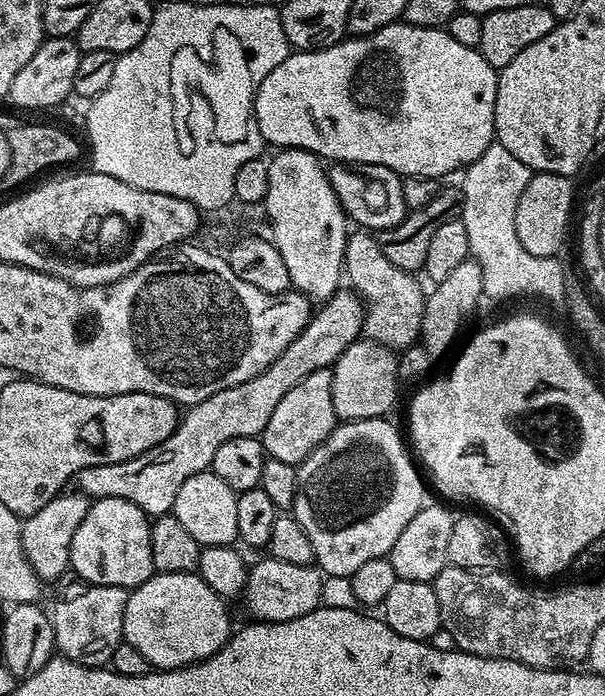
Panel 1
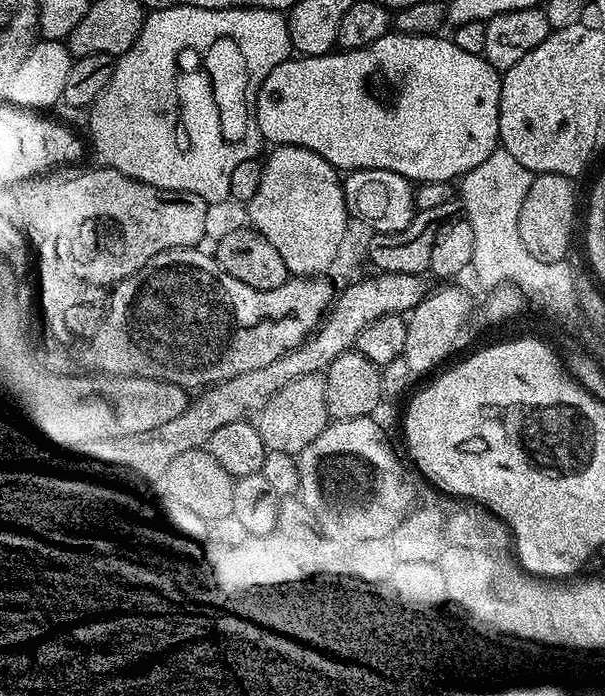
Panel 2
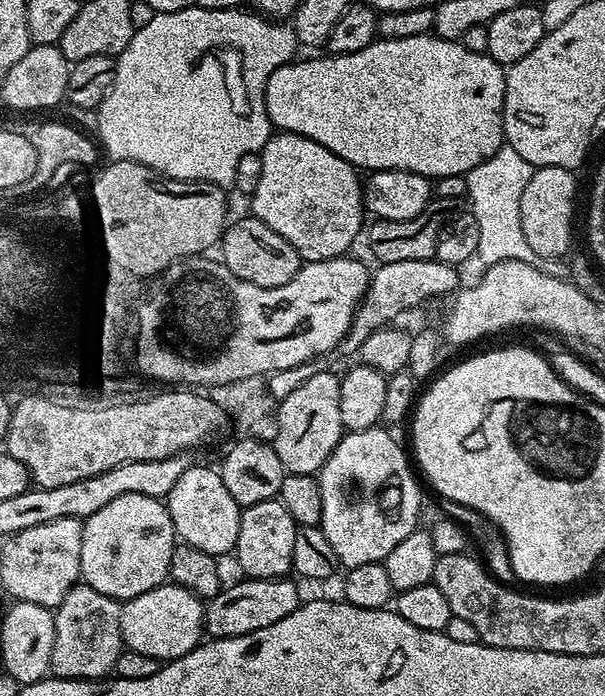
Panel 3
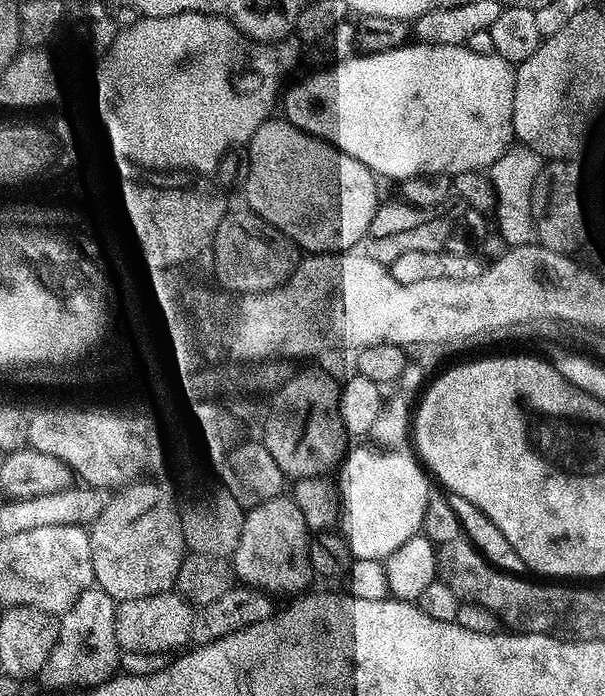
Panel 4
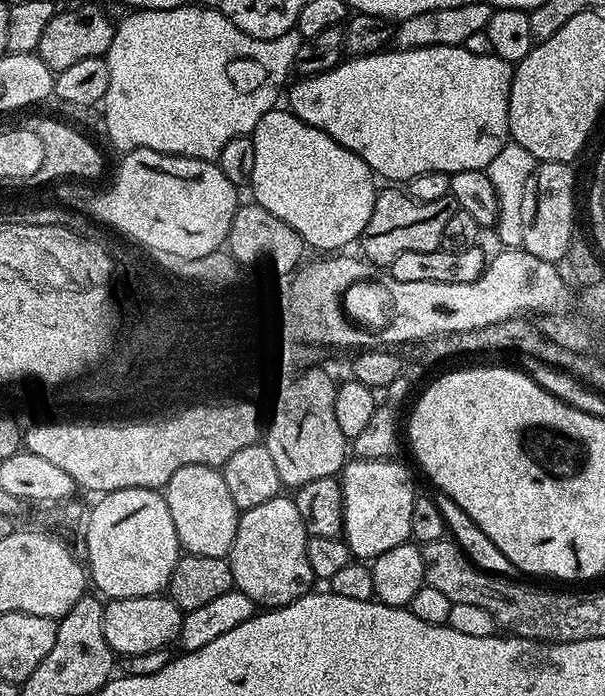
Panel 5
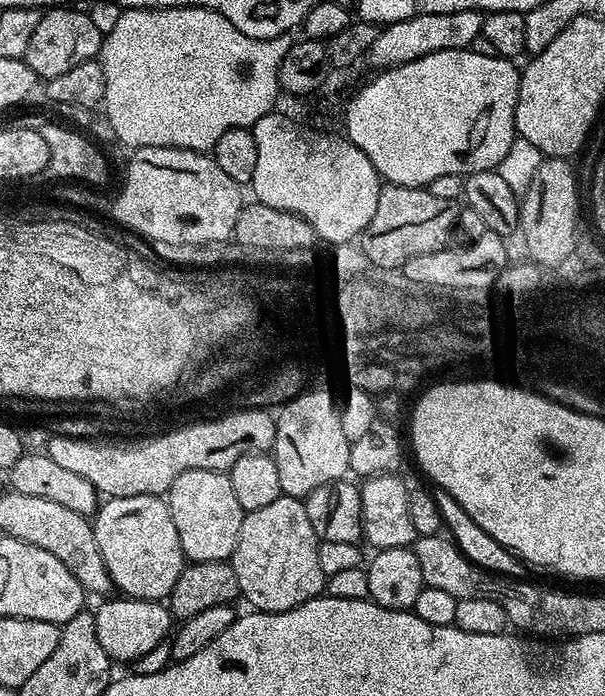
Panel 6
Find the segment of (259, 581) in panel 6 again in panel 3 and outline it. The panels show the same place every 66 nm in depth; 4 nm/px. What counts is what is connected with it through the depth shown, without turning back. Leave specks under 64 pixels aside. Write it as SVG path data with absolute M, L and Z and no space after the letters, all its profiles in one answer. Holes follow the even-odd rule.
M279 499L258 502L254 506L243 509L238 526L238 542L234 549L234 557L240 563L245 577L254 580L278 580L292 572L294 558L294 538L297 525L294 518L281 504Z

